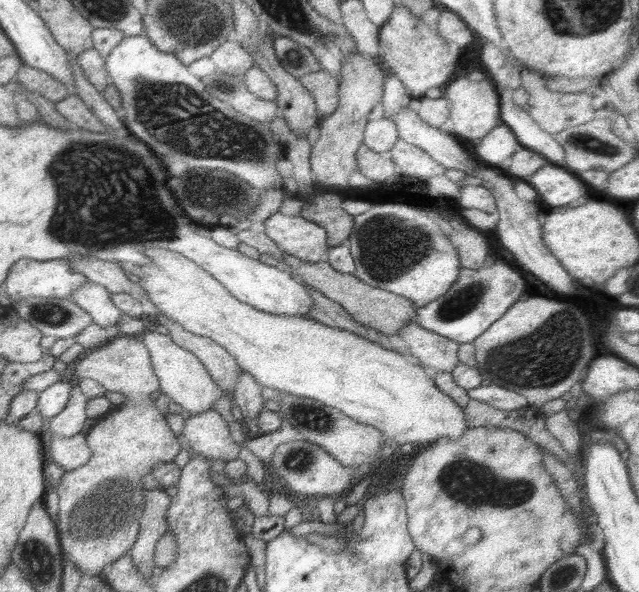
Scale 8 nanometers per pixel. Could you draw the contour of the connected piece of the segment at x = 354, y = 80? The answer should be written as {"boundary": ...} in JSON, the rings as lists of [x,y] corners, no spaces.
{"boundary":[[[348,54],[340,66],[340,80],[338,80],[338,108],[324,118],[318,126],[320,138],[310,154],[310,168],[314,172],[316,184],[326,188],[348,188],[348,178],[358,172],[356,152],[364,142],[364,128],[368,124],[368,114],[372,106],[382,102],[384,96],[384,80],[388,76],[386,68],[372,58],[360,54]]]}

